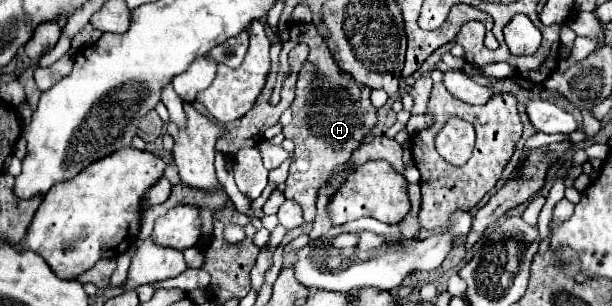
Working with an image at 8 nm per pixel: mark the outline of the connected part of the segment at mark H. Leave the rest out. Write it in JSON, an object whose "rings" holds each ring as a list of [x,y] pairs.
{"rings":[[[313,23],[297,25],[289,31],[289,39],[283,41],[281,47],[283,71],[287,71],[287,51],[297,43],[307,43],[311,51],[307,63],[299,71],[295,101],[291,105],[293,121],[283,127],[283,135],[295,143],[285,197],[301,205],[305,221],[313,221],[317,191],[321,189],[321,183],[325,183],[325,179],[335,171],[337,165],[349,161],[353,151],[359,149],[363,139],[369,137],[371,129],[377,123],[377,109],[371,103],[371,87],[357,83],[349,73],[337,67],[325,39],[319,35]]]}

